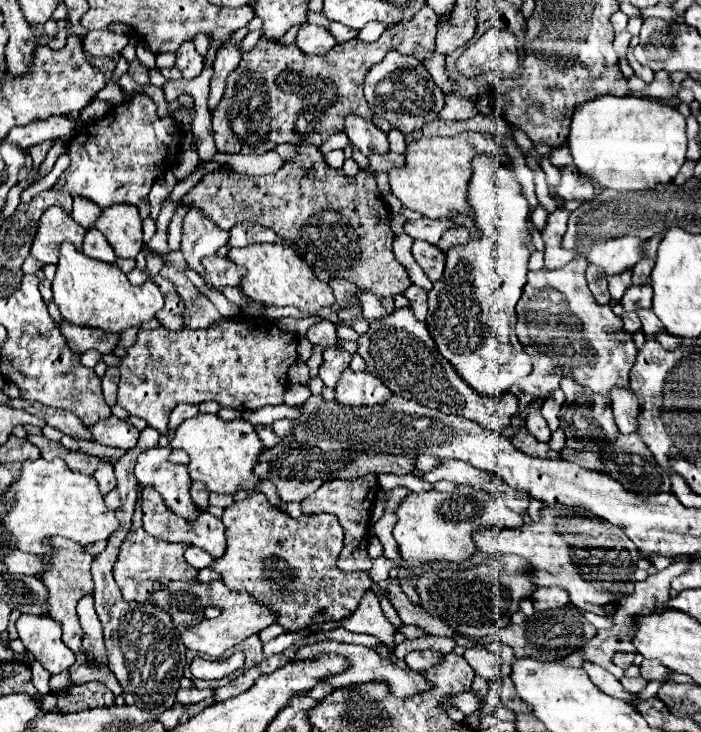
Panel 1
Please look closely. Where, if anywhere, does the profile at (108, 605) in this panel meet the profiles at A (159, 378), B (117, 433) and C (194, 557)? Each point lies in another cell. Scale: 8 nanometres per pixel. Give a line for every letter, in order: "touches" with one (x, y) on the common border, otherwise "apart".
A: touches (155, 429)
B: touches (136, 443)
C: apart

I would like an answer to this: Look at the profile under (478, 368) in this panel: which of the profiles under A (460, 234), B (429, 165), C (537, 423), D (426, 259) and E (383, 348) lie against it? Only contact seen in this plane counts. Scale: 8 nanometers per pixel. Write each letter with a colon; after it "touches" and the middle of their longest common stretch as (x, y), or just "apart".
A: touches (456, 244)
B: touches (470, 175)
C: apart
D: touches (443, 269)
E: touches (457, 370)

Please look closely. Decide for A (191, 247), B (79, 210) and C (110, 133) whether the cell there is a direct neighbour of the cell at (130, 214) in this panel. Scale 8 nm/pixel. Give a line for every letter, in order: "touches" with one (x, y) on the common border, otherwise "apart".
A: apart
B: touches (98, 217)
C: touches (127, 203)

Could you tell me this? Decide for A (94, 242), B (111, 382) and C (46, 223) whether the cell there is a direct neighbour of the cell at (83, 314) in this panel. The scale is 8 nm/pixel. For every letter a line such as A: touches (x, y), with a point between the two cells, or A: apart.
A: touches (96, 259)
B: apart
C: touches (61, 244)

